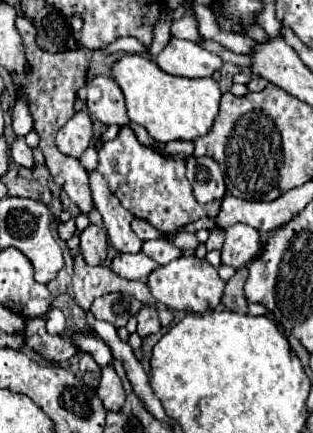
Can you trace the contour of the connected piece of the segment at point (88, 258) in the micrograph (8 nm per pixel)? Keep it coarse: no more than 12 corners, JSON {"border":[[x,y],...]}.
{"border":[[89,225],[81,231],[87,265],[107,257],[107,231]]}

